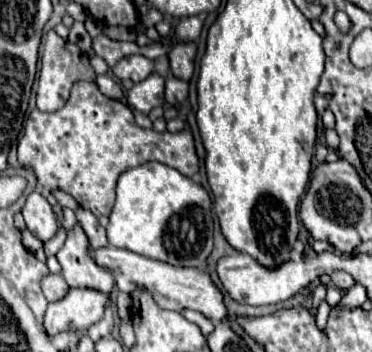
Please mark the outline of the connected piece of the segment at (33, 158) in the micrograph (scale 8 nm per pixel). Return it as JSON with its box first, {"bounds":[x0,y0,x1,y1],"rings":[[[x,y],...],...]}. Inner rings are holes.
{"bounds":[19,82,199,216],"rings":[[[77,82],[71,88],[71,98],[57,112],[45,114],[45,112],[33,110],[25,122],[25,136],[19,142],[19,164],[23,168],[31,168],[35,172],[37,182],[43,188],[67,190],[83,208],[91,210],[95,216],[111,214],[113,204],[115,204],[115,184],[117,184],[119,174],[129,168],[135,168],[139,164],[145,164],[149,160],[163,162],[163,164],[179,170],[183,176],[193,176],[199,170],[199,158],[195,154],[193,134],[189,130],[171,134],[171,132],[155,132],[155,130],[139,128],[135,124],[135,118],[133,118],[133,112],[129,110],[129,106],[125,106],[121,100],[103,96],[95,82]]]}

